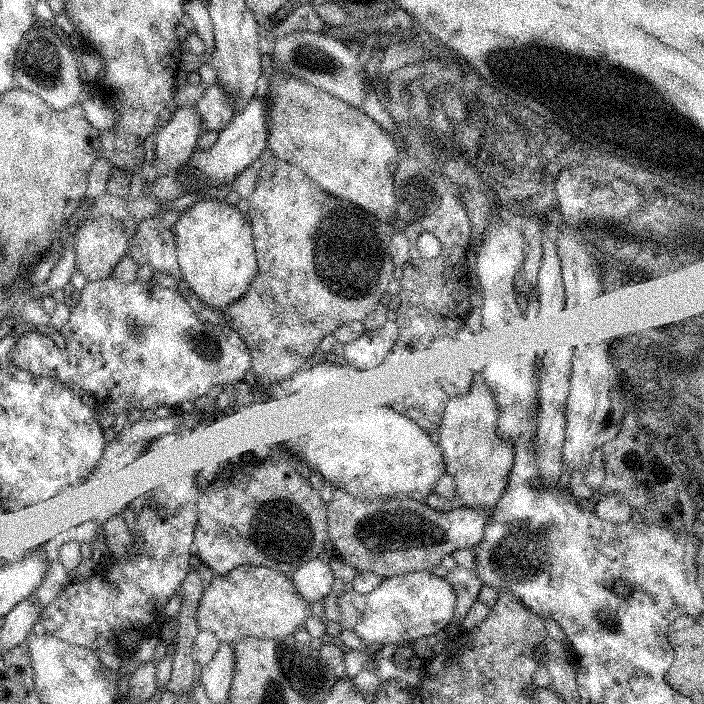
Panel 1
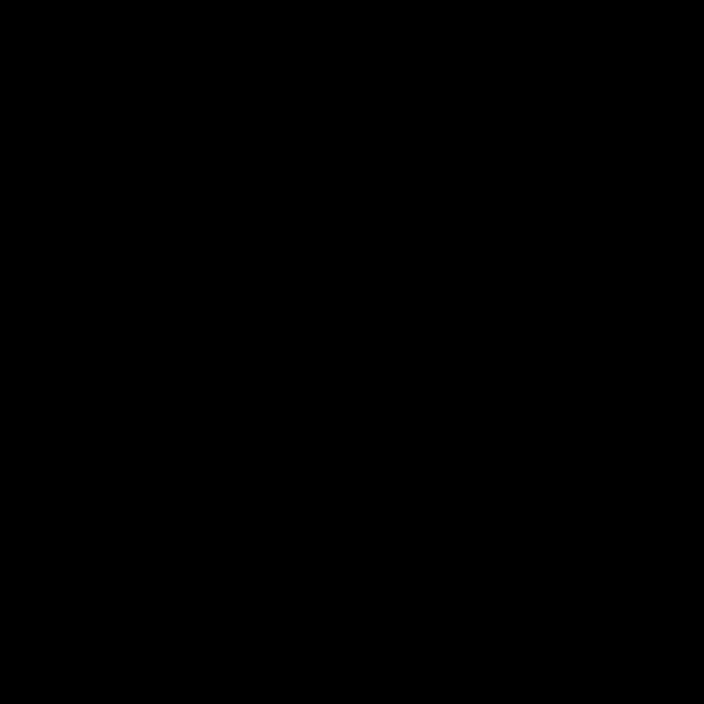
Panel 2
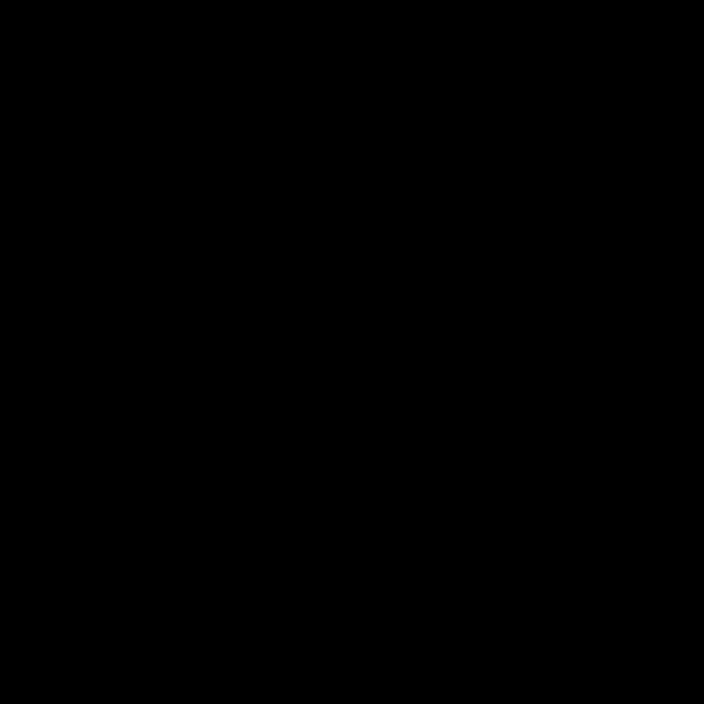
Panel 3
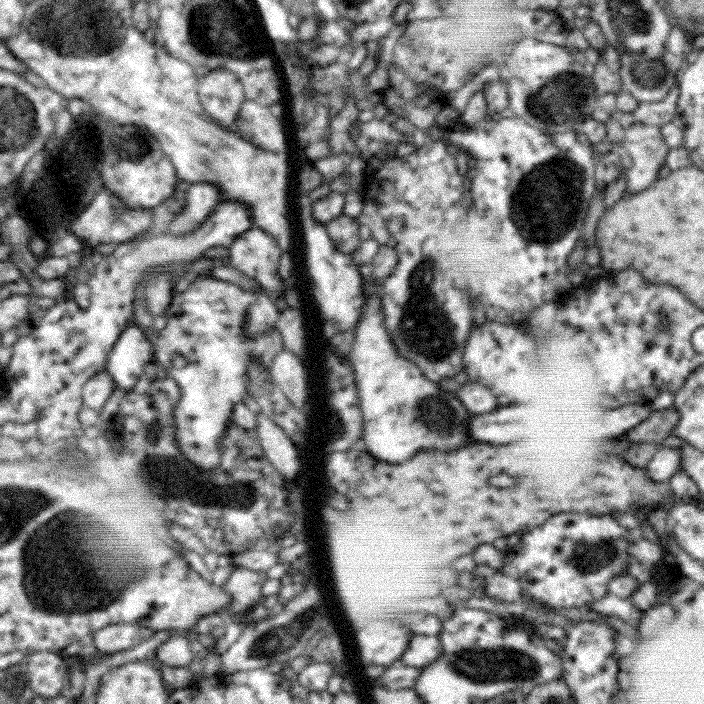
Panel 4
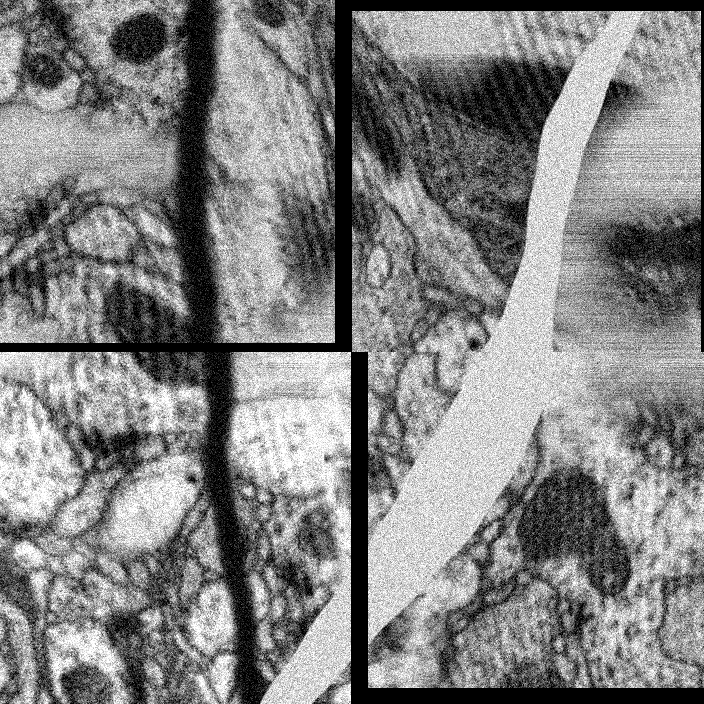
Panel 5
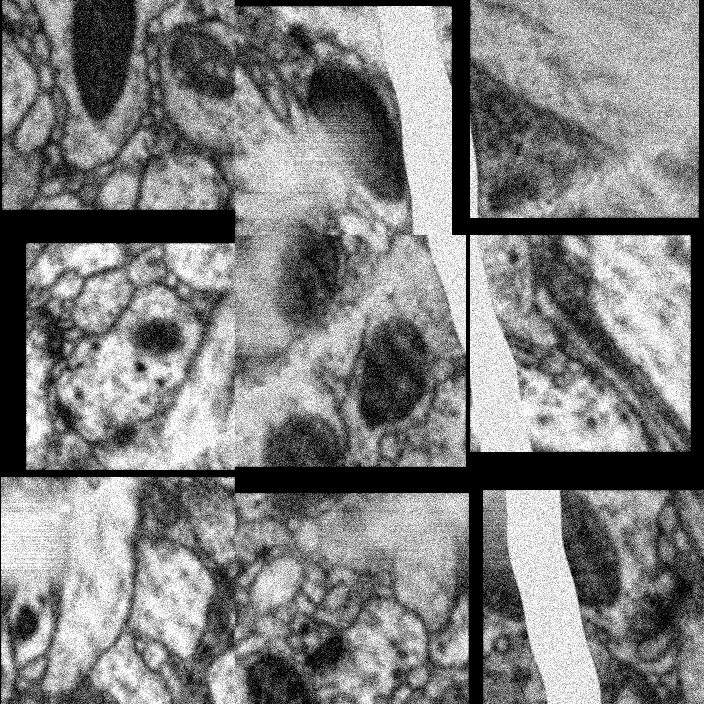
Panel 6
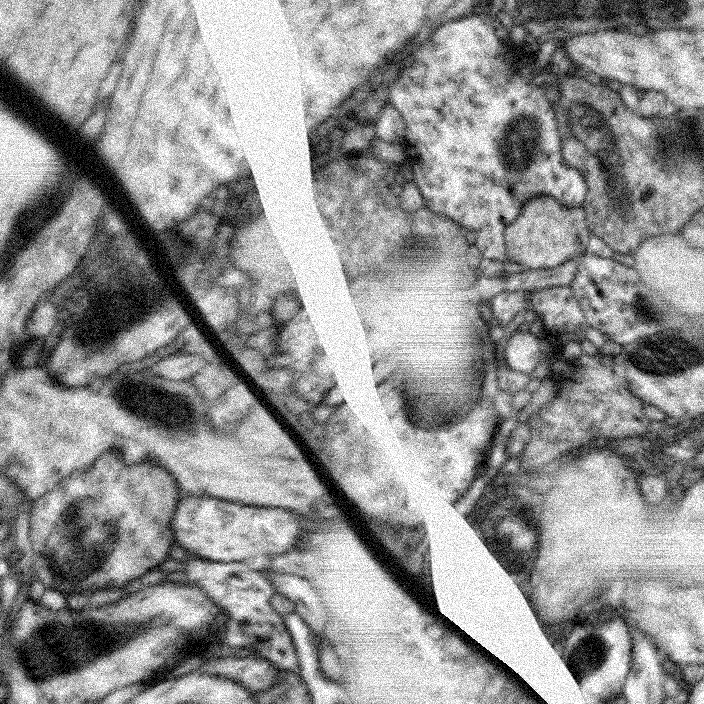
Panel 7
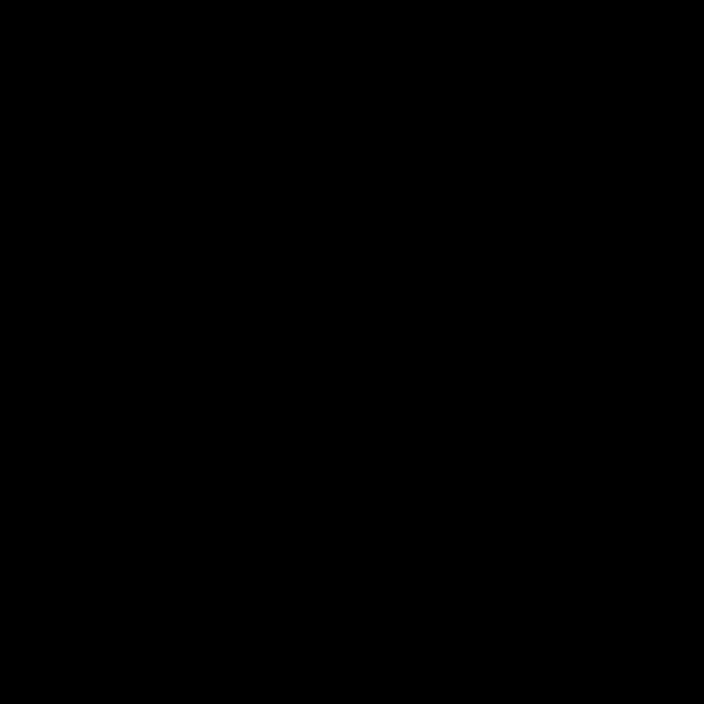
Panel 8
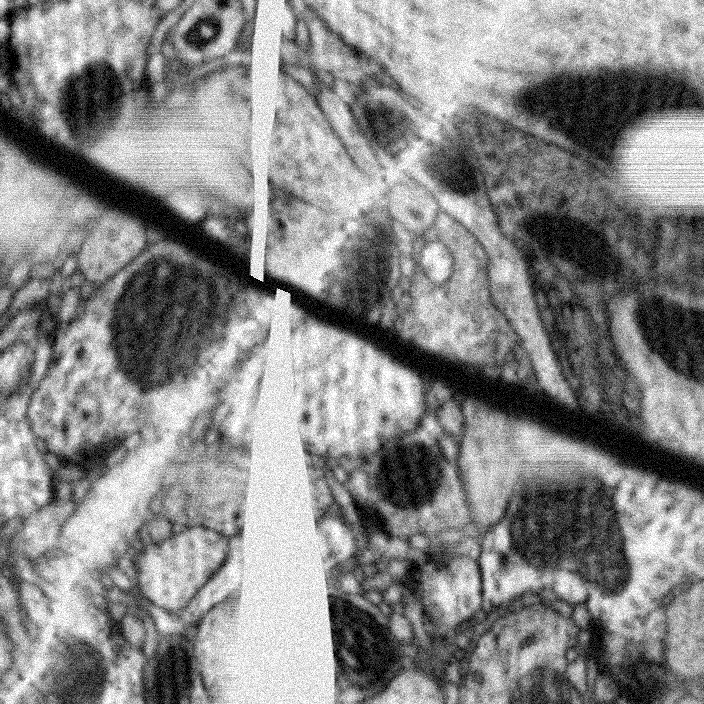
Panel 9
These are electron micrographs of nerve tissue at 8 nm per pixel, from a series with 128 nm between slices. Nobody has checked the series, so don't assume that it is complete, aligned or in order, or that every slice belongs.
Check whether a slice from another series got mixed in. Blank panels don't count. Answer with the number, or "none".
4

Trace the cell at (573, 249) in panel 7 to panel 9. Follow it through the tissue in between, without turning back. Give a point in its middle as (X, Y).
(489, 469)

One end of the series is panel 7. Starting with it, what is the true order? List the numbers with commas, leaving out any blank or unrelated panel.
7, 6, 9, 5, 1

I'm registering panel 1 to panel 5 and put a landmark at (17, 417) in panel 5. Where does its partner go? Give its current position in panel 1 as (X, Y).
(32, 401)

